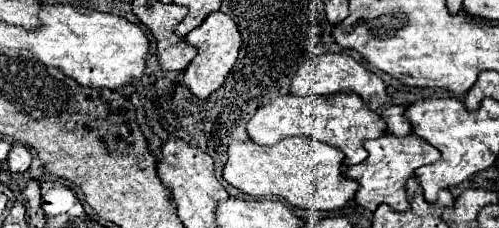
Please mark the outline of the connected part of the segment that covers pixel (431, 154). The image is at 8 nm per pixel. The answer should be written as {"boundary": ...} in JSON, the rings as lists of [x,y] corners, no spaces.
{"boundary":[[[384,134],[376,140],[376,144],[366,144],[368,158],[356,166],[348,166],[344,174],[350,180],[356,180],[360,184],[354,202],[370,212],[374,212],[382,202],[386,202],[394,210],[408,210],[408,198],[406,198],[406,180],[412,178],[414,170],[422,164],[432,164],[440,158],[440,152],[426,144],[416,134],[410,134],[406,138],[398,138],[392,134]]]}

